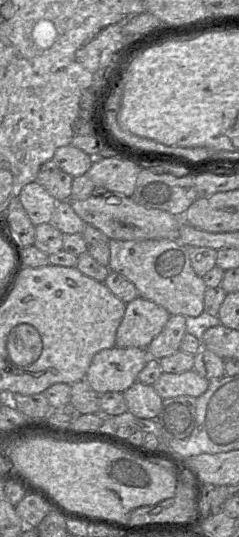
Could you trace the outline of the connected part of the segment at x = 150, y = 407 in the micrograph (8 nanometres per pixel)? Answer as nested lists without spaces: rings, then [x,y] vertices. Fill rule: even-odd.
[[[136,381],[123,392],[128,412],[138,418],[154,419],[161,411],[164,399],[151,385]]]

